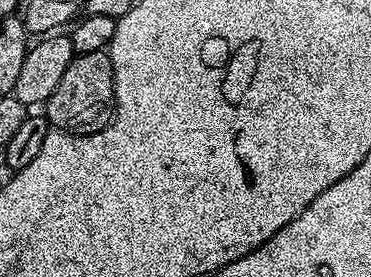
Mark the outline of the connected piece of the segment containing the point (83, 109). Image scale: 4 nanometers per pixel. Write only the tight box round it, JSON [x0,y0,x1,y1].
[44,51,114,133]

